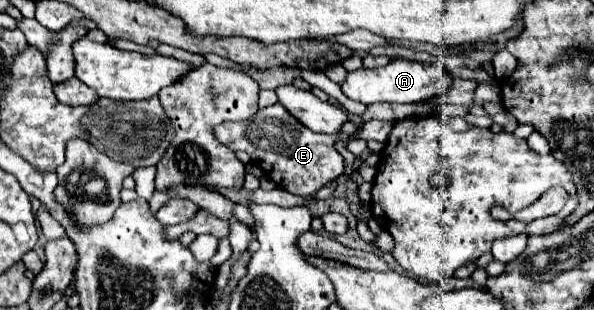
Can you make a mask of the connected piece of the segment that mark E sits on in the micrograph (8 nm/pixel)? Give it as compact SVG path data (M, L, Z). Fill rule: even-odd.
M280 103L260 109L250 121L228 121L214 129L216 139L228 145L232 151L246 151L252 163L260 165L274 183L294 195L314 195L328 181L336 179L344 171L344 159L336 151L336 135L320 135L304 127L294 119Z

